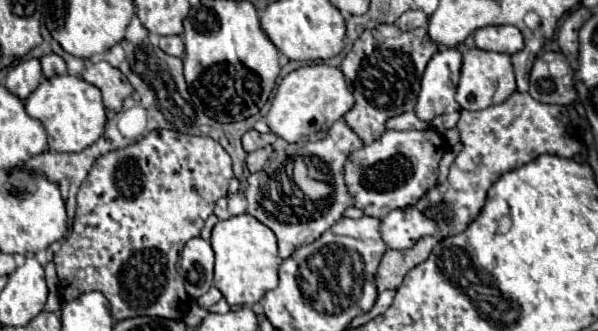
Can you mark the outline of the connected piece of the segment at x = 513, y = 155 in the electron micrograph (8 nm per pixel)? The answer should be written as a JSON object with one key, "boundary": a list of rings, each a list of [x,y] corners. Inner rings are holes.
{"boundary":[[[513,92],[505,102],[485,110],[461,110],[457,128],[461,130],[463,150],[453,160],[447,182],[431,188],[415,206],[393,210],[381,220],[379,232],[387,248],[407,250],[423,236],[435,236],[441,240],[461,234],[481,212],[487,190],[499,176],[535,160],[541,154],[575,158],[581,152],[581,140],[569,122],[567,110],[563,106],[535,102],[527,92]]]}

